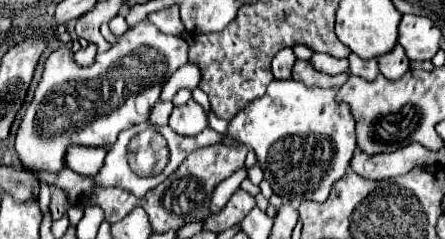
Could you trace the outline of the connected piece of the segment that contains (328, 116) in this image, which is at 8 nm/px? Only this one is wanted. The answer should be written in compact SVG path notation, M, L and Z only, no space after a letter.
M274 80L268 84L268 90L262 98L256 98L250 102L236 118L232 118L228 130L224 134L214 132L212 128L202 130L198 136L180 136L170 126L158 128L158 132L164 132L164 138L170 148L170 160L162 174L150 176L150 178L136 178L136 174L130 170L126 160L126 146L130 138L142 130L146 130L149 122L141 123L140 126L132 126L124 132L120 132L116 144L108 150L106 162L102 170L94 178L80 176L72 170L60 170L60 174L48 174L46 170L34 172L30 170L40 184L50 184L64 188L68 192L70 204L80 204L84 198L90 198L90 188L94 184L98 186L120 186L126 190L132 190L136 196L146 194L160 182L164 182L180 164L182 160L198 148L220 144L224 138L232 138L240 144L246 144L256 152L256 158L260 162L260 168L264 172L264 178L270 182L274 194L278 194L282 200L314 200L324 202L330 194L330 188L336 180L340 180L352 160L352 154L356 150L356 134L354 134L354 120L346 106L336 102L338 88L322 90L322 88L306 88L302 82L296 80Z

